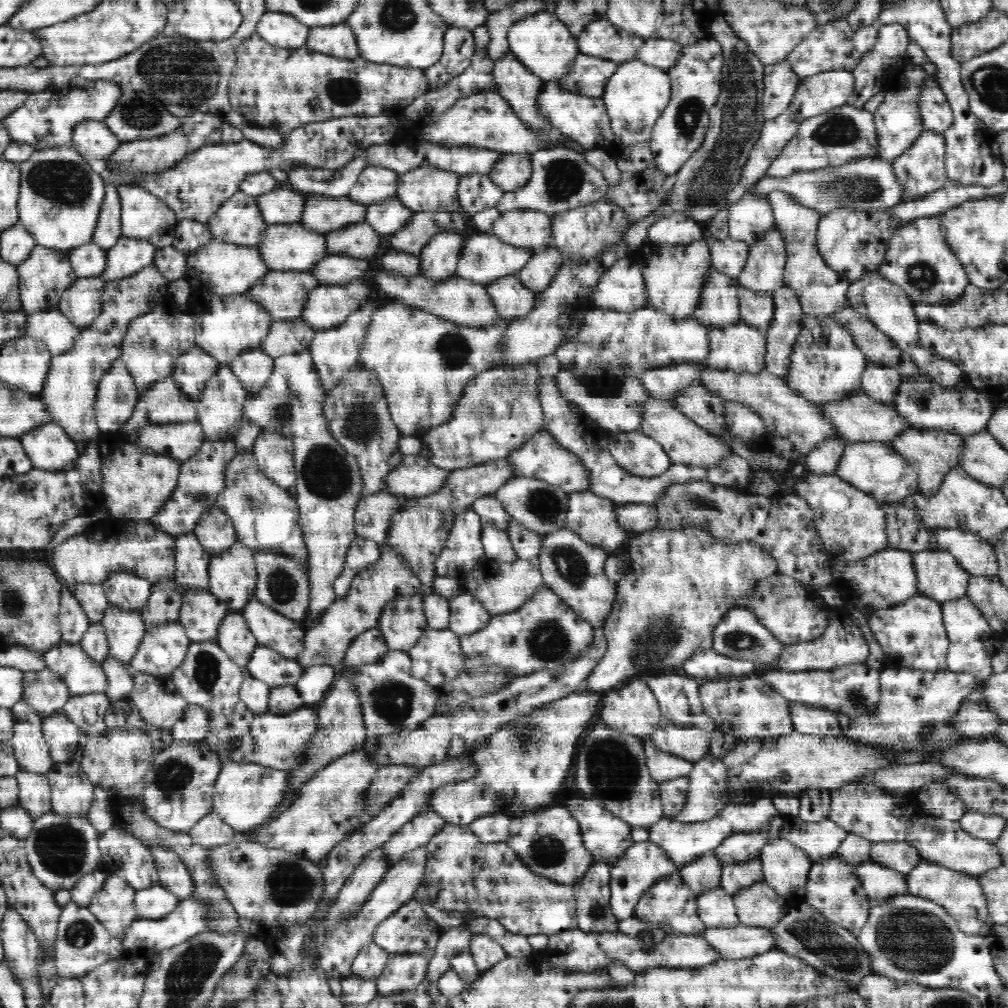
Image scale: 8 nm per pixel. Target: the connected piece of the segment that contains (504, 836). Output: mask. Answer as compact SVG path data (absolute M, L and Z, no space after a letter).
M500 813L484 814L473 820L468 827L484 843L507 842L511 835L511 819Z

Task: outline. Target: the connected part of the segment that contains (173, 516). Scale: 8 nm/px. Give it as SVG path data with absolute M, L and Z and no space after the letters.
M205 439L204 444L200 446L200 450L194 456L181 461L181 471L176 490L172 492L170 500L162 508L162 511L148 522L155 524L156 527L171 535L192 533L200 516L209 509L214 509L217 502L216 498L226 488L224 472L226 472L227 464L236 456L237 450L234 440L209 441Z

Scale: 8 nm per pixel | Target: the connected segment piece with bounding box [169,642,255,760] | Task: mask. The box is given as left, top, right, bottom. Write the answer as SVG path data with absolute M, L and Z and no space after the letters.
M191 642L186 658L169 675L177 691L189 704L202 706L208 713L210 732L204 742L222 760L237 748L240 740L248 735L248 732L251 732L255 718L239 697L239 690L244 680L243 671L218 643Z

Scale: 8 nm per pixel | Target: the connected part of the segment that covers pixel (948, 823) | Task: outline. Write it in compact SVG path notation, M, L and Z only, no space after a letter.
M921 814L920 818L914 821L907 830L907 835L908 838L905 842L916 848L922 860L938 863L940 866L953 871L967 873L976 877L991 868L1002 865L1002 857L1000 857L1000 853L996 849L996 844L990 844L988 841L970 836L961 827L959 821Z

